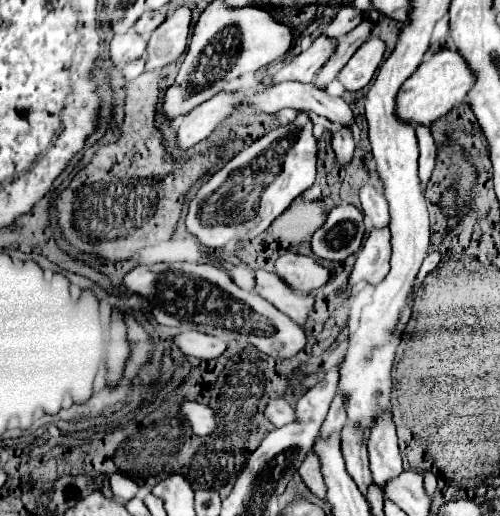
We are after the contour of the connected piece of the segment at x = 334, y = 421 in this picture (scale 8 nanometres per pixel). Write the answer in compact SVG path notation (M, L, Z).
M337 391L335 399L333 399L333 403L329 407L327 419L321 425L321 435L339 433L345 423L347 423L347 419L345 419L345 395L341 395L341 391Z

